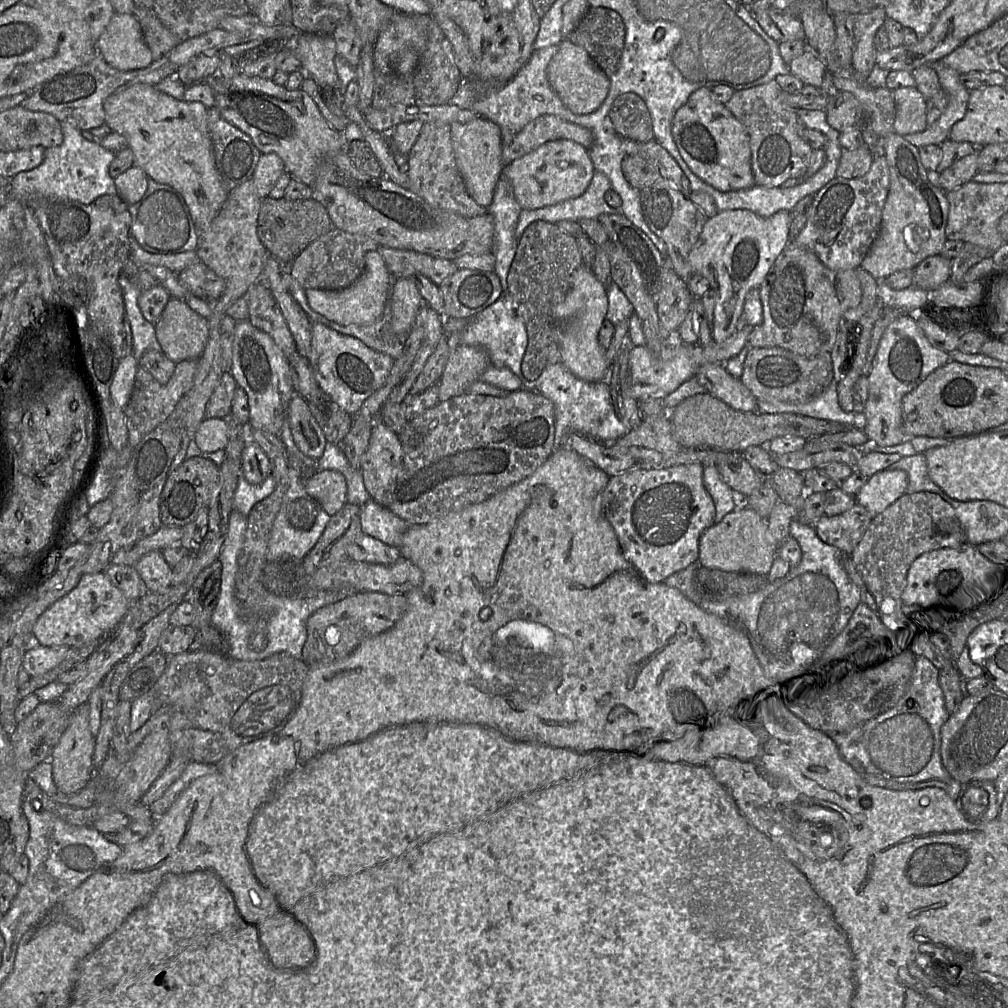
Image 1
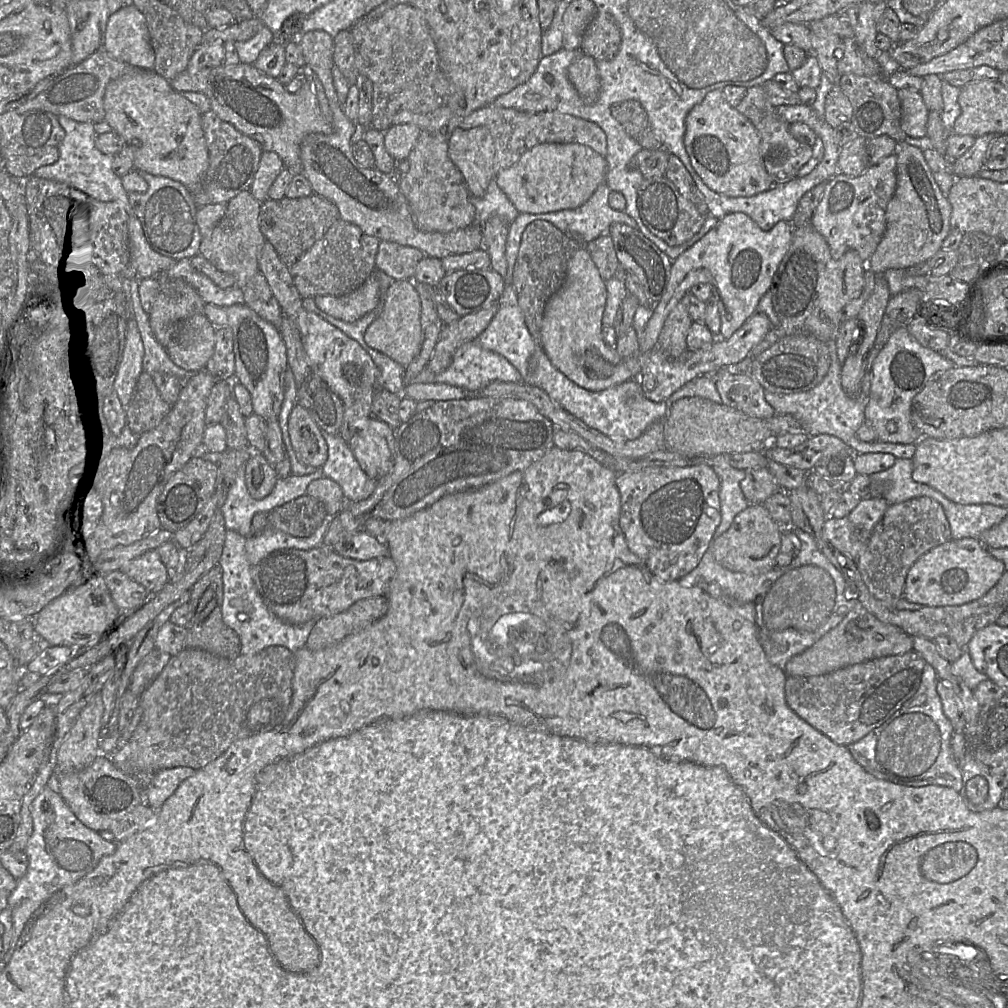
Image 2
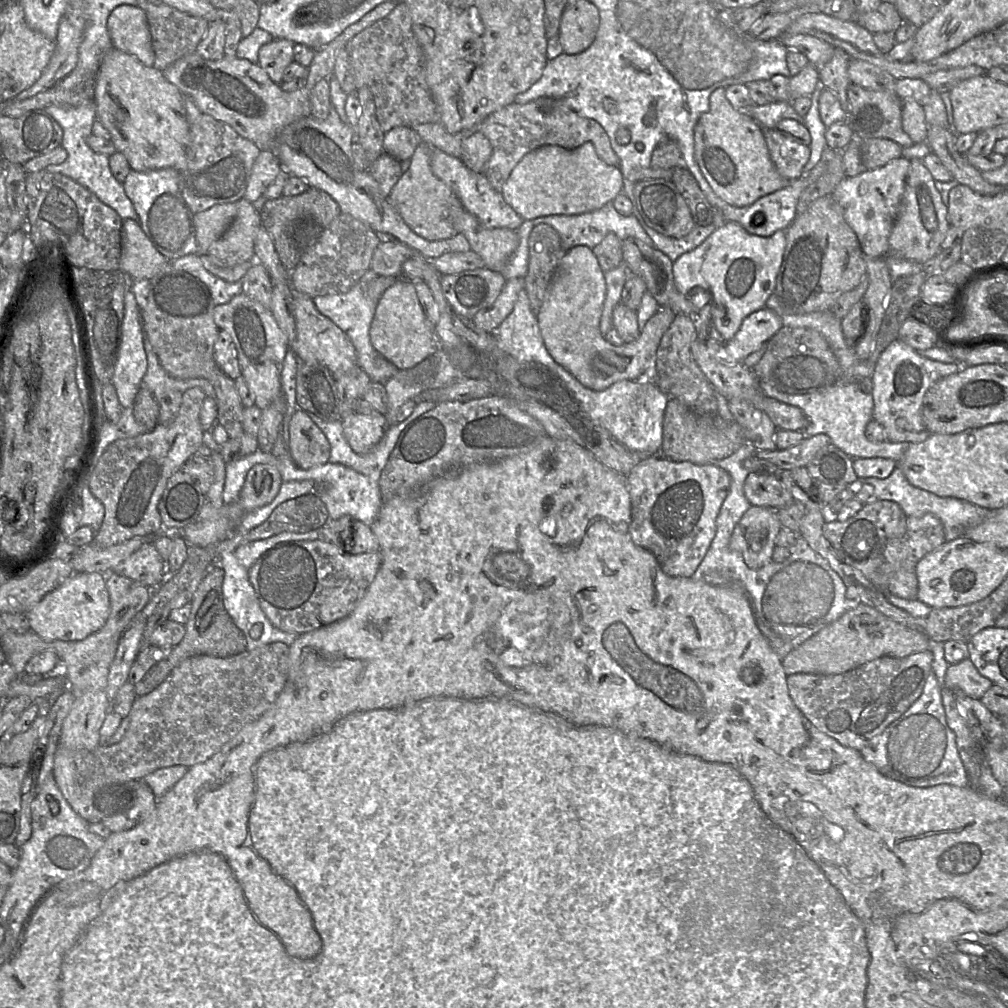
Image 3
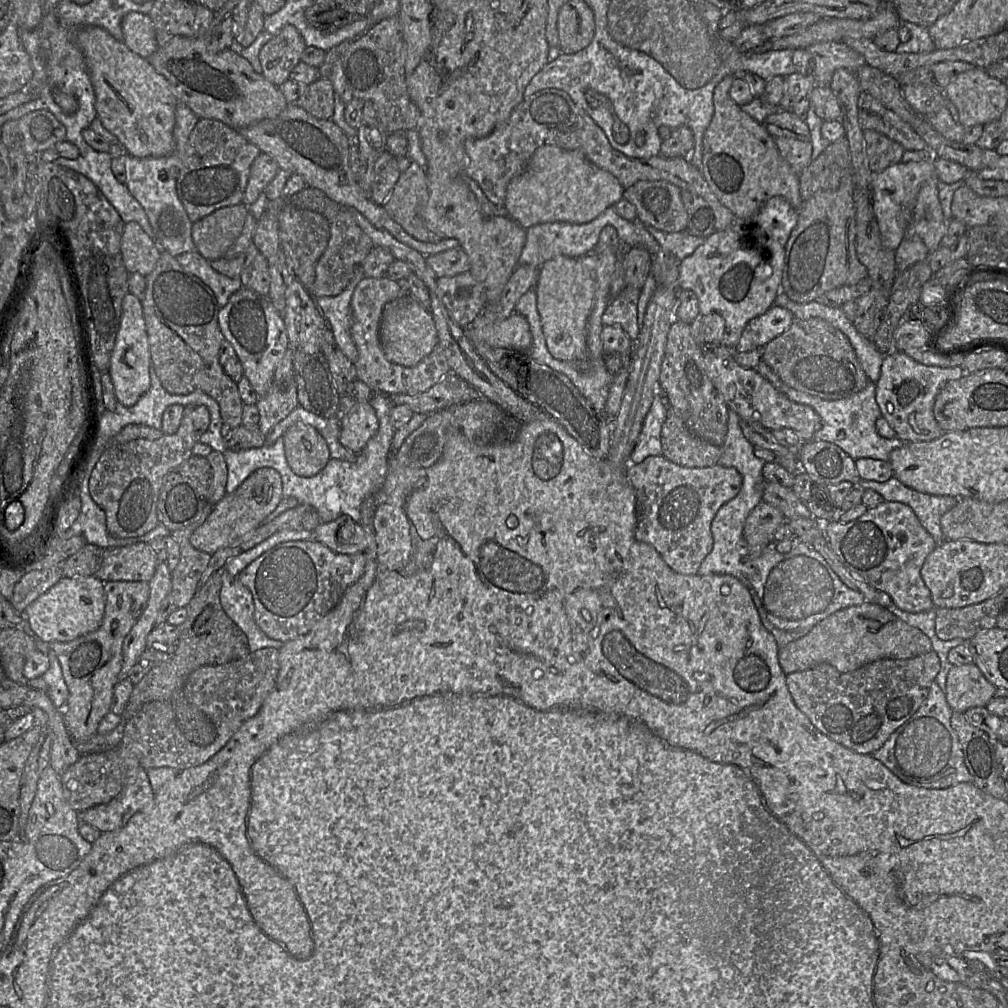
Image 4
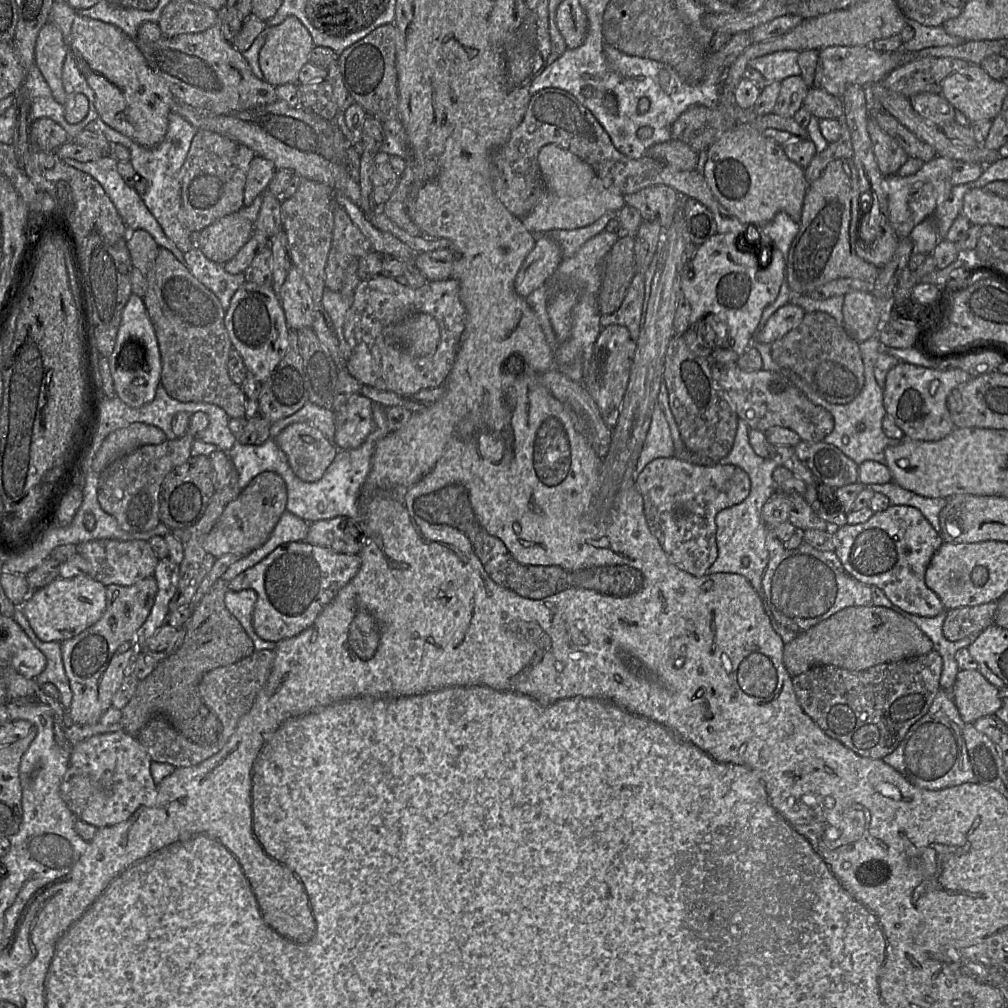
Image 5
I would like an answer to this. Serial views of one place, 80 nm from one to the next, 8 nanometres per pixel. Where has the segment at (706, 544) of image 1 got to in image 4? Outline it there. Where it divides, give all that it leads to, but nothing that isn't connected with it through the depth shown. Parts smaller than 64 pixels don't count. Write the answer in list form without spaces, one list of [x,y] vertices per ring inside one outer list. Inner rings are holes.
[[[761,502],[752,510],[743,528],[751,558],[758,557],[767,545],[775,542],[774,533],[784,522],[783,513],[767,503]]]

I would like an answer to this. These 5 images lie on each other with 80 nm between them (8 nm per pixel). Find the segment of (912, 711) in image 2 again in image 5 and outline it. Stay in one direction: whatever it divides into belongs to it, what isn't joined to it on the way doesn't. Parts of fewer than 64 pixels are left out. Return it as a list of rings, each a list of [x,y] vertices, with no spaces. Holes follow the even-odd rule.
[[[940,688],[929,711],[911,726],[898,747],[882,760],[919,788],[940,790],[963,783],[978,783],[963,739],[964,725],[950,692]]]

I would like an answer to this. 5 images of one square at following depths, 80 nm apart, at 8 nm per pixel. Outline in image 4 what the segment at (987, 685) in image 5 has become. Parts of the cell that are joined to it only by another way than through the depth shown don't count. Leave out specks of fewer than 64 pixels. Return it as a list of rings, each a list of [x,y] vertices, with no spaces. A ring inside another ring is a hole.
[[[973,662],[951,667],[947,675],[945,693],[953,711],[964,713],[972,707],[986,707],[996,688]]]

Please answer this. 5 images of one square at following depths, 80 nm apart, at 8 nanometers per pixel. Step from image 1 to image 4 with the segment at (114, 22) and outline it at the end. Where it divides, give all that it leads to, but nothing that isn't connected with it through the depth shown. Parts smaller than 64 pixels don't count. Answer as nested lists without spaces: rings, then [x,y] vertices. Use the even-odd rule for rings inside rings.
[[[129,12],[121,22],[123,42],[143,58],[149,58],[157,49],[152,19],[140,12]]]

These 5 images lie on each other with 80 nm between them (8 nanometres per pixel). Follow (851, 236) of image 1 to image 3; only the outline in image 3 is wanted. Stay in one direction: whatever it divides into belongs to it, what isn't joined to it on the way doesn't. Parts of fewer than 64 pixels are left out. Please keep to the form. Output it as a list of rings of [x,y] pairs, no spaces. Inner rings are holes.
[[[895,158],[886,165],[864,170],[857,176],[844,177],[831,196],[843,208],[844,219],[855,232],[862,252],[868,257],[885,257],[889,253],[891,234],[905,190],[910,160]]]

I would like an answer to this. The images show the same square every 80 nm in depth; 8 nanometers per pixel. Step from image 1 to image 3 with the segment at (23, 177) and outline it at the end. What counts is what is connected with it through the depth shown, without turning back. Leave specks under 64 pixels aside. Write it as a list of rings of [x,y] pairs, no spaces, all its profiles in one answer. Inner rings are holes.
[[[95,101],[87,102],[77,107],[51,105],[44,110],[62,127],[63,139],[60,146],[68,153],[63,163],[49,165],[45,169],[51,173],[68,176],[83,185],[103,203],[113,208],[123,220],[133,219],[139,221],[139,216],[132,201],[125,193],[123,184],[113,176],[110,170],[110,156],[94,152],[87,144],[86,140],[92,134],[92,126],[97,119]]]

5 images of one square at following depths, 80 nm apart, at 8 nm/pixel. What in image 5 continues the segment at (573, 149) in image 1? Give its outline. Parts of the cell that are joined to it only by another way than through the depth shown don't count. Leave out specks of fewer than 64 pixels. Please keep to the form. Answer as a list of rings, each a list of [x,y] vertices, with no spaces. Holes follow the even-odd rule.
[[[555,144],[541,148],[538,156],[541,174],[547,184],[546,197],[522,219],[524,226],[536,235],[551,230],[571,230],[589,226],[606,212],[619,212],[625,205],[624,196],[606,187],[593,168],[575,154]]]

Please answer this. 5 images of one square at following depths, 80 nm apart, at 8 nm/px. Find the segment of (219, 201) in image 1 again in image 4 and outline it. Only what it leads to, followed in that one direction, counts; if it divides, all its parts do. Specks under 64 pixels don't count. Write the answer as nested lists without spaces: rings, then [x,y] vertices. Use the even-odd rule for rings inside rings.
[[[89,25],[76,29],[75,44],[83,53],[94,87],[97,117],[103,126],[117,137],[127,154],[137,158],[148,158],[173,153],[175,112],[179,102],[169,81],[146,58],[130,50],[123,41],[117,40],[102,27]]]

